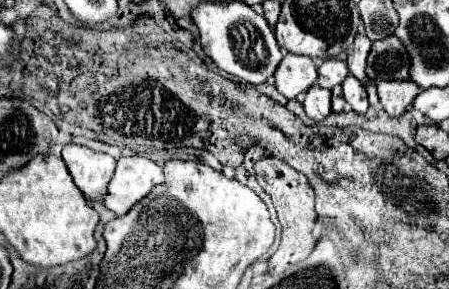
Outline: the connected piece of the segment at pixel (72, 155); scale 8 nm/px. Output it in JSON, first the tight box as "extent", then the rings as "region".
{"extent":[62,144,116,200],"region":[[[66,144],[62,148],[62,160],[66,162],[76,186],[88,200],[104,198],[116,164],[110,154],[100,154],[78,144]]]}

